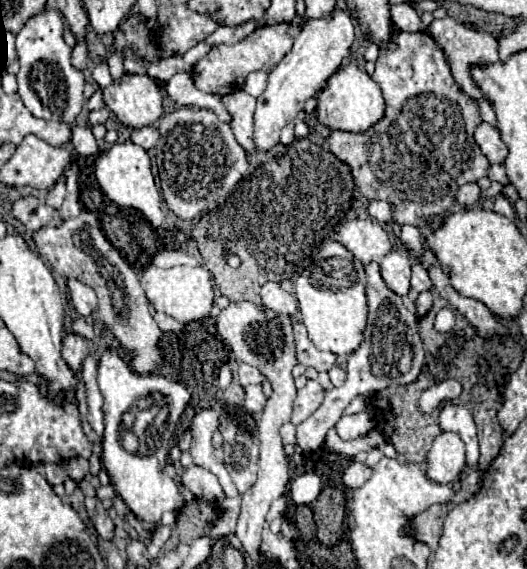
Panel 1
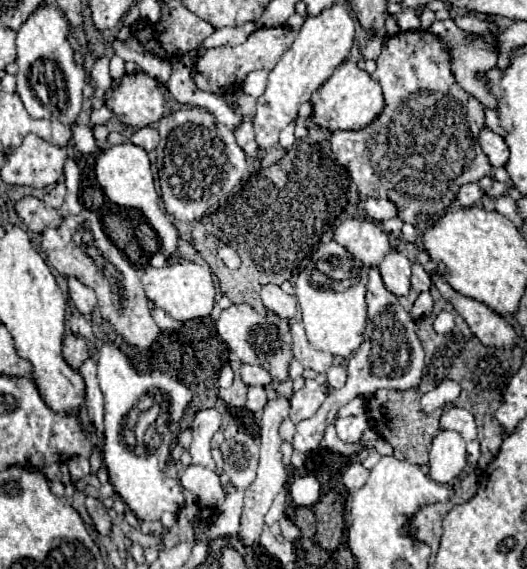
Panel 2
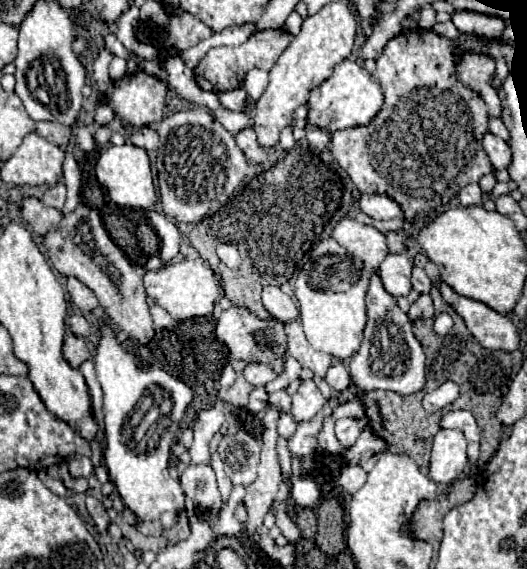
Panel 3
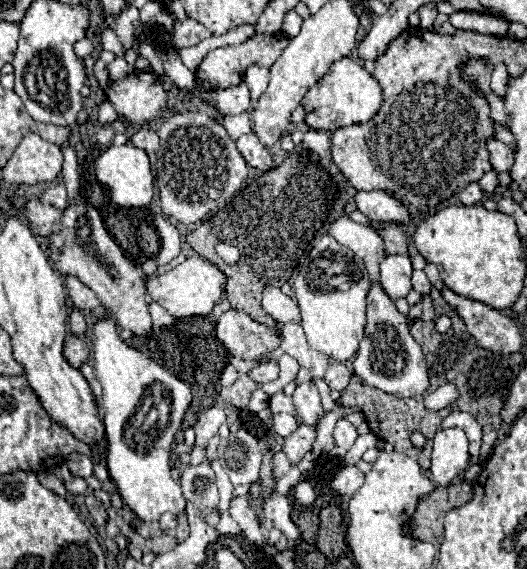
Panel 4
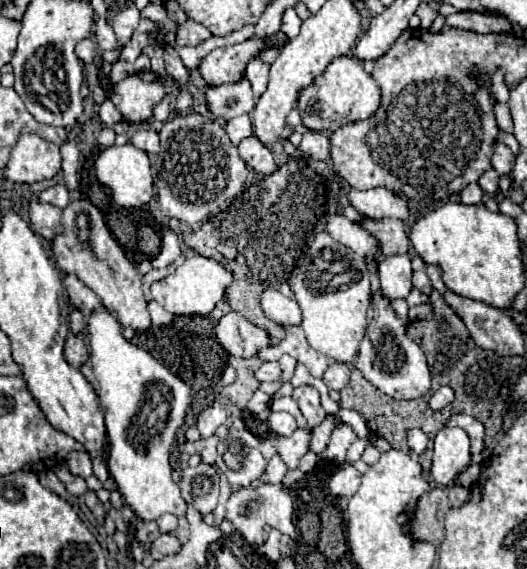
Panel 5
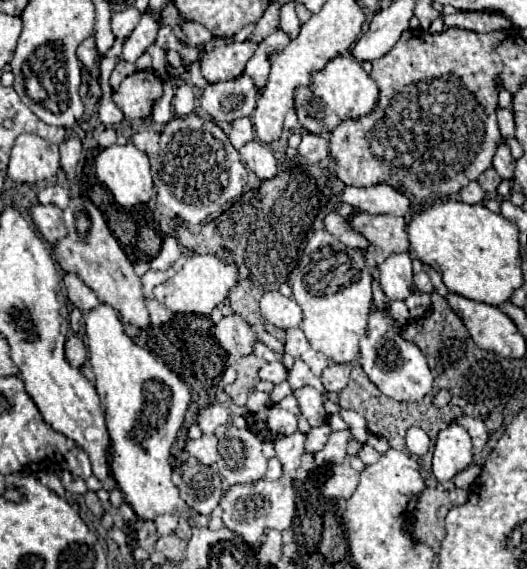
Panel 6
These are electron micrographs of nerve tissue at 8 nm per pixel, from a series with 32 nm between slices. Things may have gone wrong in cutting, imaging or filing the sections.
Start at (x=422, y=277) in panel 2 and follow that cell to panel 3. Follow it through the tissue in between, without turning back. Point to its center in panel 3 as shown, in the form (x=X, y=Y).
(x=421, y=283)

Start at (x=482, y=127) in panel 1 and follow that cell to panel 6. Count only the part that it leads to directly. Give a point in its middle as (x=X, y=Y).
(x=505, y=164)

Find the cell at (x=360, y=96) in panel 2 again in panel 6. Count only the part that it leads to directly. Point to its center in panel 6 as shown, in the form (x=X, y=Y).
(x=342, y=92)

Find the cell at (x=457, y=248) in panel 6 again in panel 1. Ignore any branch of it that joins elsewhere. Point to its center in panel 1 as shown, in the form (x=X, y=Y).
(x=488, y=259)

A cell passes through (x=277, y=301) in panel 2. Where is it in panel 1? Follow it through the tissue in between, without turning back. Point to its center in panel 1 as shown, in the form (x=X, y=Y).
(x=274, y=298)

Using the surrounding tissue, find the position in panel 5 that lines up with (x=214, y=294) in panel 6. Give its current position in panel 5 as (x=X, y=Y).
(x=214, y=294)

